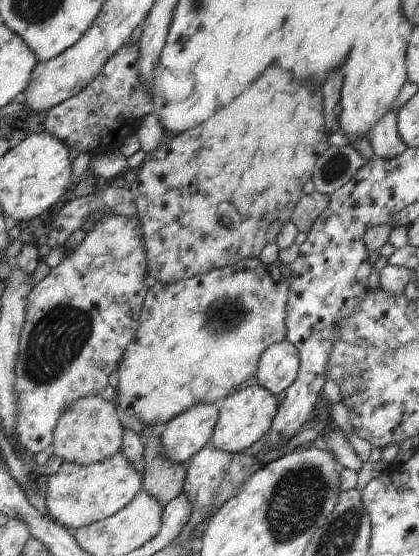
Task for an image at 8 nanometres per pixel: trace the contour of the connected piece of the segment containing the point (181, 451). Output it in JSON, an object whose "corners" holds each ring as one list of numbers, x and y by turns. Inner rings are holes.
{"corners":[[198,404,167,421,167,429,160,436,164,444,163,456,171,462,186,465,194,454,197,454,197,452,212,440,218,414,219,408,215,404]]}

